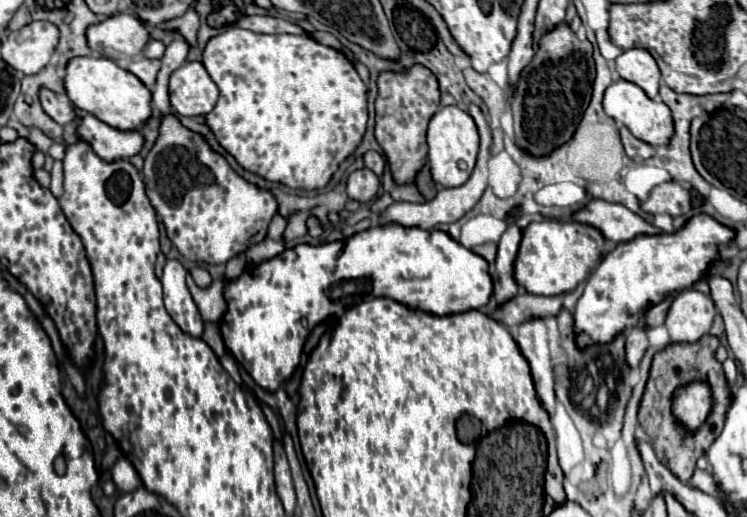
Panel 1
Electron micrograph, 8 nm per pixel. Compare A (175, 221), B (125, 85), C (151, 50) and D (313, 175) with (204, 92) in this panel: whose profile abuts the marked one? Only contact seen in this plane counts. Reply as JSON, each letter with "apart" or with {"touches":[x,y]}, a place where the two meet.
{"A":{"touches":[168,87]},"B":"apart","C":"apart","D":{"touches":[215,85]}}

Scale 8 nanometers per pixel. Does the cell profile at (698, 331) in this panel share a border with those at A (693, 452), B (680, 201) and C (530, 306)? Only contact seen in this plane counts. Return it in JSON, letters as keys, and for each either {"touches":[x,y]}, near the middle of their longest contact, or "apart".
{"A":{"touches":[690,342]},"B":"apart","C":"apart"}

